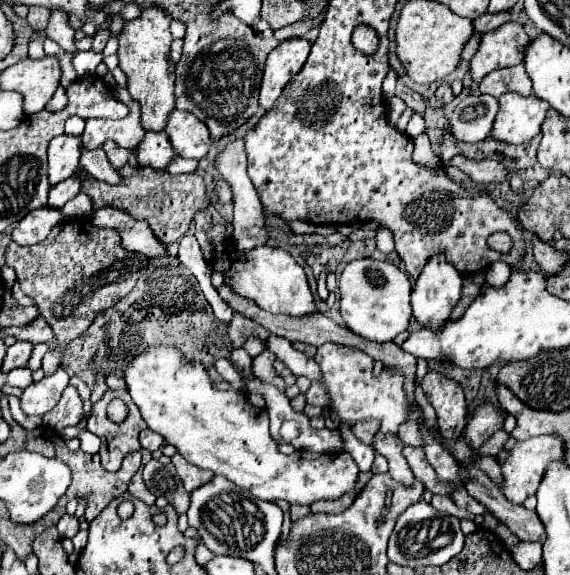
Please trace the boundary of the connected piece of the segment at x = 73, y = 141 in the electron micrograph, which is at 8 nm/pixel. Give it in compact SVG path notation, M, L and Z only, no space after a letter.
M59 135L49 145L49 187L69 179L79 169L79 151L81 151L81 137Z

